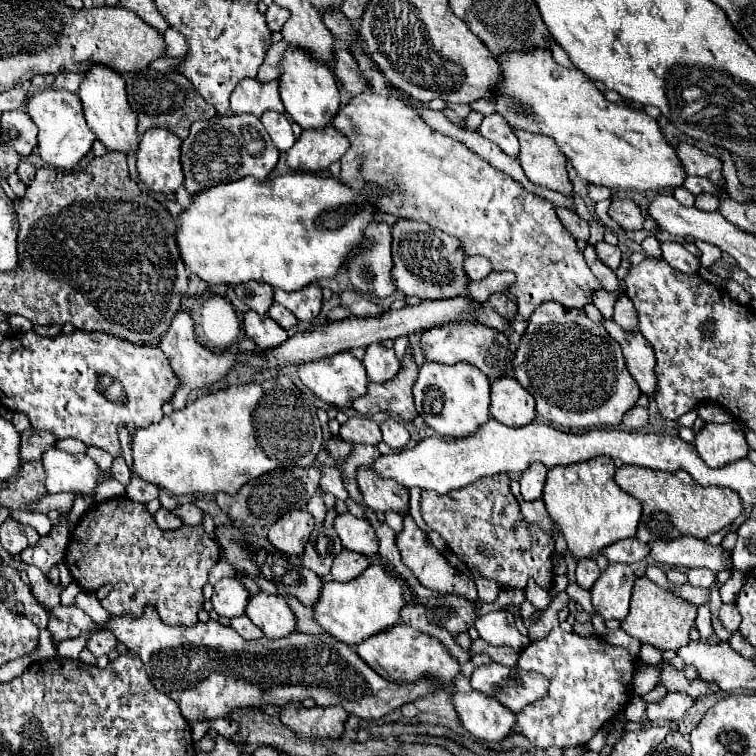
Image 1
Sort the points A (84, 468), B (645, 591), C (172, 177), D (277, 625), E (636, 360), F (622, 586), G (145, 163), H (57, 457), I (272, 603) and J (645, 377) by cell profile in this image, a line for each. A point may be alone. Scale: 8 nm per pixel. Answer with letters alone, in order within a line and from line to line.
A H
B
C G
D I
E J
F

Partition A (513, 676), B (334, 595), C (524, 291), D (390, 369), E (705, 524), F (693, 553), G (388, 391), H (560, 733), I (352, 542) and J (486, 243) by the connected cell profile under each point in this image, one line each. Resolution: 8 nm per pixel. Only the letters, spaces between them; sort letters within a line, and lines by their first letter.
A
B
C J
D
E
F
G
H
I

